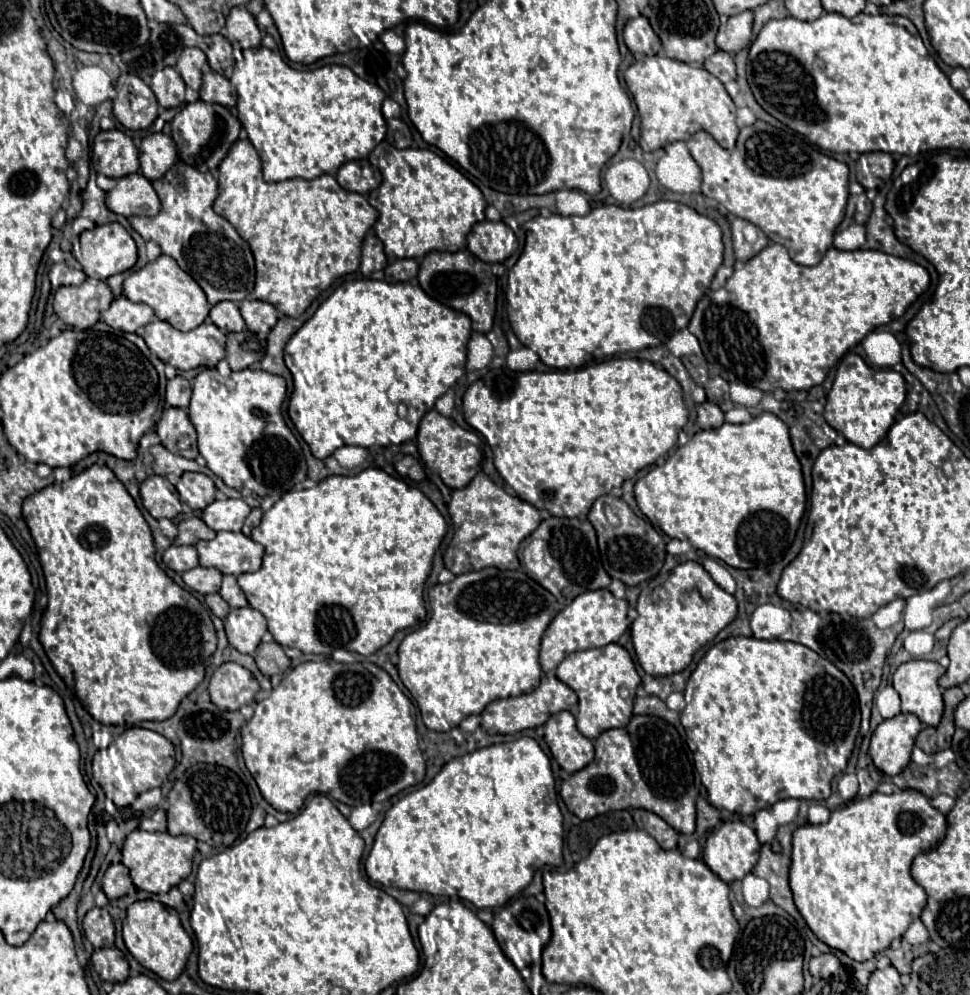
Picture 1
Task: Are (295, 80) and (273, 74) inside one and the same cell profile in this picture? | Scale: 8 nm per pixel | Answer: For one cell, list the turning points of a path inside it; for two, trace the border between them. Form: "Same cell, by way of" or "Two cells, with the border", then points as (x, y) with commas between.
Same cell, by way of (279, 76), (273, 80), (271, 75)

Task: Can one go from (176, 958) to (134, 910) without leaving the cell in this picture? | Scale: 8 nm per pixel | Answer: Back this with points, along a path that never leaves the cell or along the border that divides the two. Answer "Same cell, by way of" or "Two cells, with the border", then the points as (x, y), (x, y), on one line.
Same cell, by way of (172, 957)

